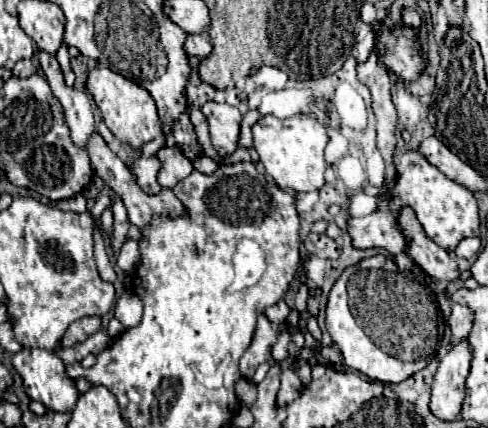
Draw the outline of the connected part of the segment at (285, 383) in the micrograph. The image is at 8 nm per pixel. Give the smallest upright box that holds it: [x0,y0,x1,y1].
[277,369,303,405]

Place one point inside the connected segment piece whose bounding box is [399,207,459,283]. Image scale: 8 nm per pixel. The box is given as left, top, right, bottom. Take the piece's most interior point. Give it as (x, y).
(436, 262)

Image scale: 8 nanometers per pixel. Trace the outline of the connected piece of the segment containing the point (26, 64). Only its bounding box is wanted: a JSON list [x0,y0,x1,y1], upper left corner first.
[13,59,35,77]

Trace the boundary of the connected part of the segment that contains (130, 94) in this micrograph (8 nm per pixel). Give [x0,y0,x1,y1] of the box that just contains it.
[87,67,163,149]

